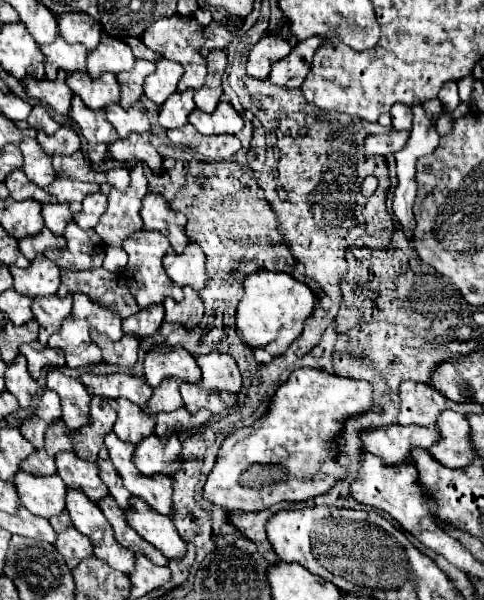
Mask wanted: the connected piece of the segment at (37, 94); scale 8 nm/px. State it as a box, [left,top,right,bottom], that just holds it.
[23,72,73,116]

